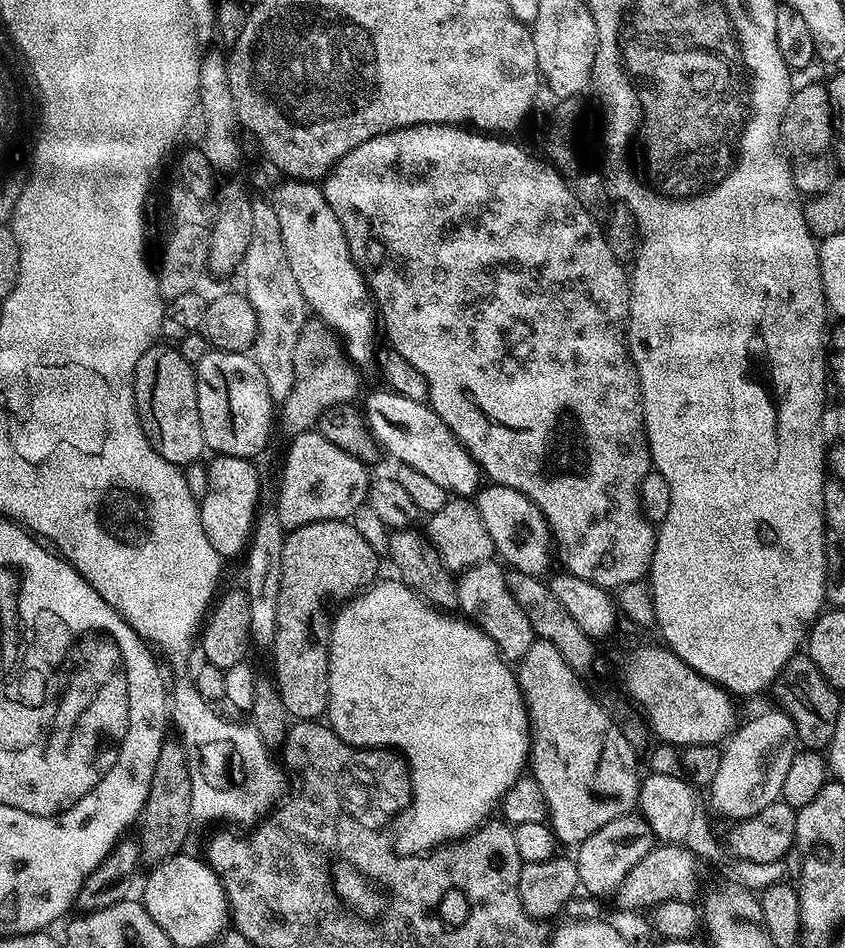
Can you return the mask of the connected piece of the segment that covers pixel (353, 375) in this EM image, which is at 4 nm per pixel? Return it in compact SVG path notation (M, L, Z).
M316 322L309 323L301 330L296 343L294 357L294 382L292 390L281 403L278 412L278 428L291 438L311 431L332 406L351 403L356 397L359 372L349 360L347 351L337 337L325 326Z

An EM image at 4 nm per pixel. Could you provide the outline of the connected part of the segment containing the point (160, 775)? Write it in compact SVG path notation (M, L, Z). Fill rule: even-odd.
M165 739L158 754L154 778L150 784L150 794L146 798L144 811L140 813L138 843L141 861L157 866L181 851L192 832L192 803L190 802L190 766L188 755L179 739Z

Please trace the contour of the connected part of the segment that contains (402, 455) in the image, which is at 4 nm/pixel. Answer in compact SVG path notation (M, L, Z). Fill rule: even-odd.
M391 390L383 391L374 393L368 400L368 408L366 407L368 425L383 451L387 455L389 452L396 459L396 462L419 470L421 474L426 474L426 478L438 482L438 486L445 488L453 497L475 497L482 484L482 471L464 444L448 429L446 422L442 422L442 418L438 418L436 411L428 404L419 404Z

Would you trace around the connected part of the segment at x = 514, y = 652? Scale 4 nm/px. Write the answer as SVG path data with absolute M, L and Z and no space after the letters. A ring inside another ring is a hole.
M492 560L463 569L456 580L457 605L461 613L479 624L480 628L491 637L506 660L519 662L523 660L526 650L530 650L534 633L530 618L515 600L509 577L503 571L505 572L505 569Z

